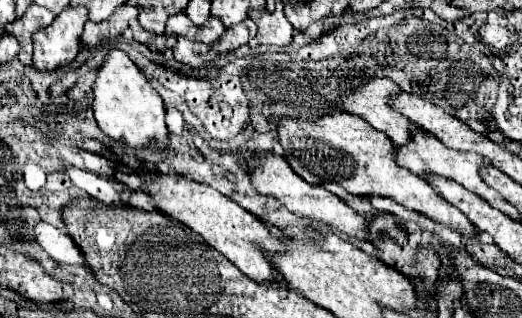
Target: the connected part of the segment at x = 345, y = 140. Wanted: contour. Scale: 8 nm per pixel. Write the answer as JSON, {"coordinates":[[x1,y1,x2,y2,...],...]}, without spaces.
{"coordinates":[[334,112,318,122,290,118,282,120,278,122,278,140,284,146,286,160,290,162,294,172,310,184,322,184,324,180,340,184,350,194,378,194,456,230,470,242,478,240,480,236,480,230,476,230,476,226,472,226,470,220,454,204,442,200,442,196,436,194,436,190,430,186,430,182,426,182,426,178,398,166,394,156,394,144,390,142,390,138,386,138,386,134,374,130,368,122,354,114]]}

